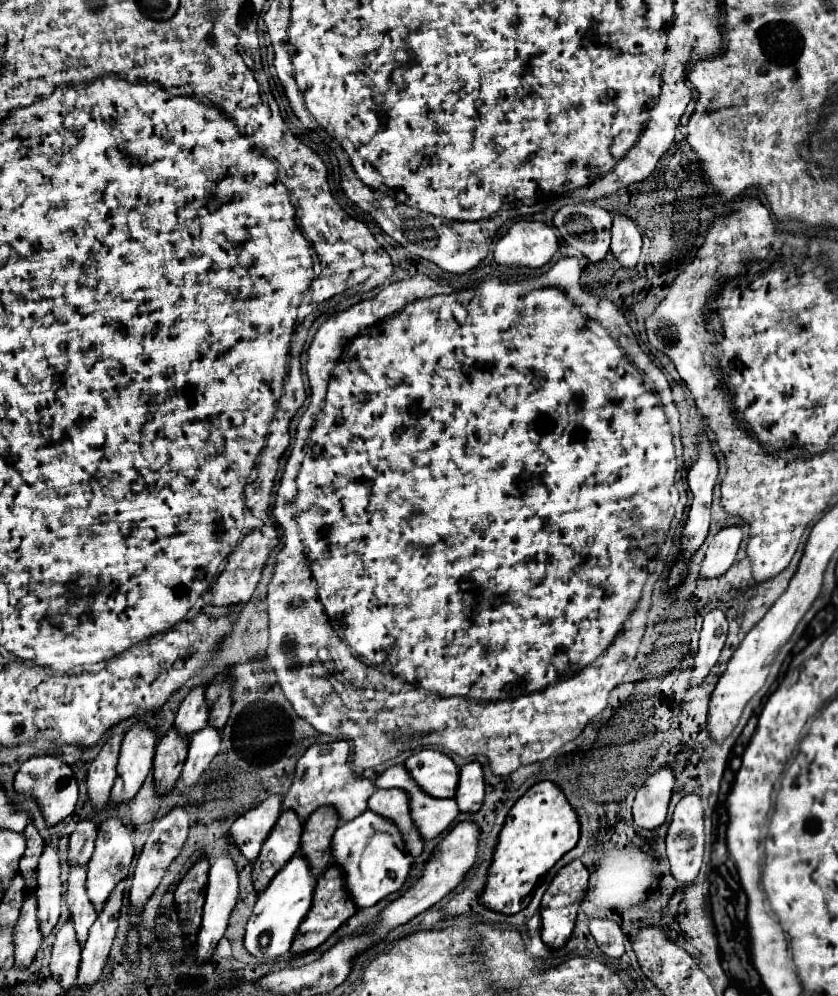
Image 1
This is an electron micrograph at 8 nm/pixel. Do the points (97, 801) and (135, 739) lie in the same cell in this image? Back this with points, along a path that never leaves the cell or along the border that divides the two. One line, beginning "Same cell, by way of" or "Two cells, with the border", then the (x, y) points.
Two cells, with the border (110, 802), (110, 792), (113, 788), (113, 785), (115, 784), (115, 779), (117, 776), (116, 768), (123, 736)

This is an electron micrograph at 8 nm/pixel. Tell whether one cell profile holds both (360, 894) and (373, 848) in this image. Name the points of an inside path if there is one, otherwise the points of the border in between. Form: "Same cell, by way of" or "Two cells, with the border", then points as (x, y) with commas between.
Same cell, by way of (363, 882)

